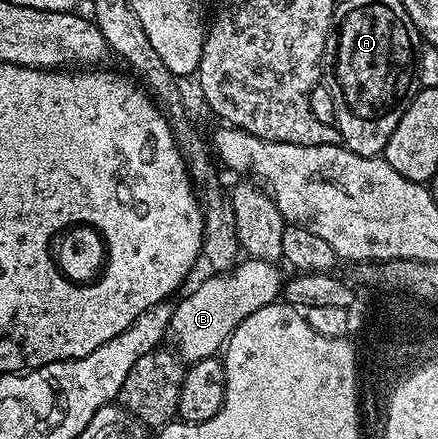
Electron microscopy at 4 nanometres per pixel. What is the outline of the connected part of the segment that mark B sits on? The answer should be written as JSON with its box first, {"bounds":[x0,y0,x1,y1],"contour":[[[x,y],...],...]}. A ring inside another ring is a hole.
{"bounds":[169,258,285,364],"contour":[[[244,258],[235,264],[230,273],[209,277],[195,292],[182,296],[180,303],[174,304],[173,317],[169,328],[169,343],[174,348],[180,359],[188,364],[196,363],[202,359],[218,356],[224,350],[225,344],[231,334],[245,321],[245,317],[253,317],[257,309],[265,309],[265,305],[276,302],[280,298],[285,275],[279,272],[280,264],[270,259]]]}

